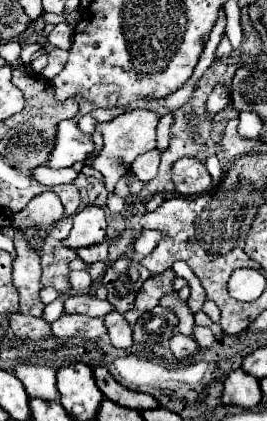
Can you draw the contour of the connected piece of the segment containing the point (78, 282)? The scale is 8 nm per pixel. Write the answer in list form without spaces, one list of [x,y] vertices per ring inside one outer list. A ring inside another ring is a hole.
[[[70,270],[70,284],[78,292],[92,290],[92,278],[86,270]]]

